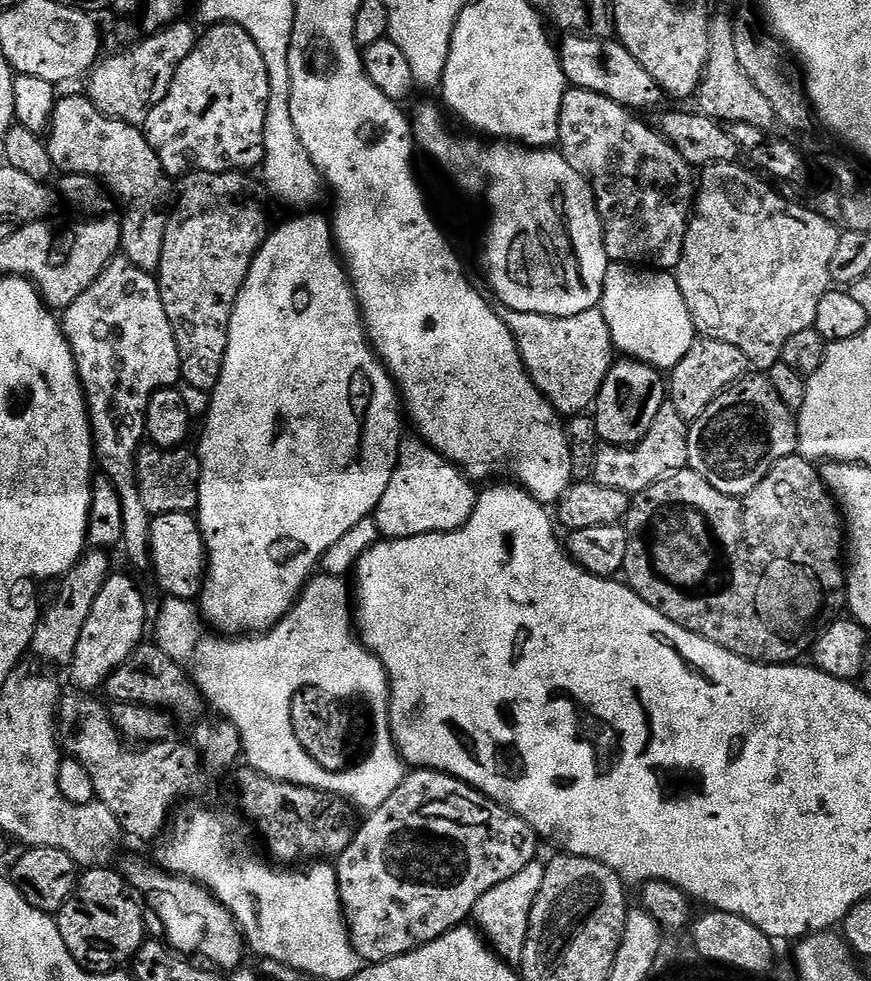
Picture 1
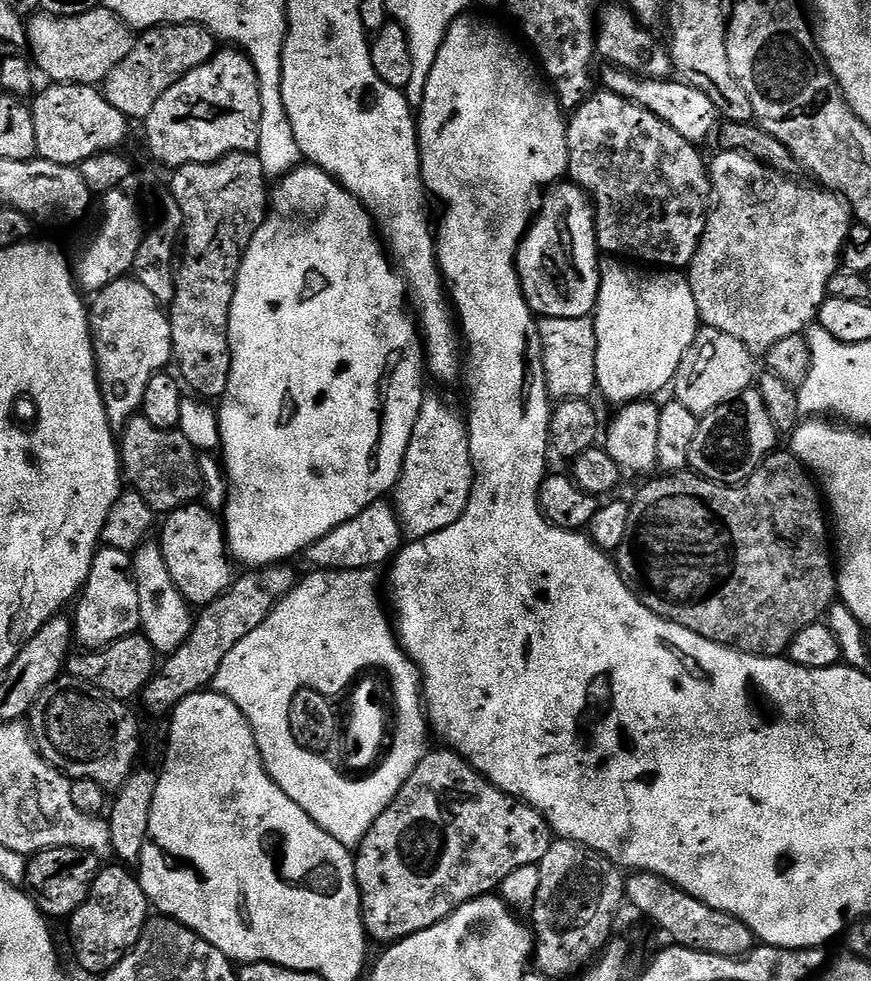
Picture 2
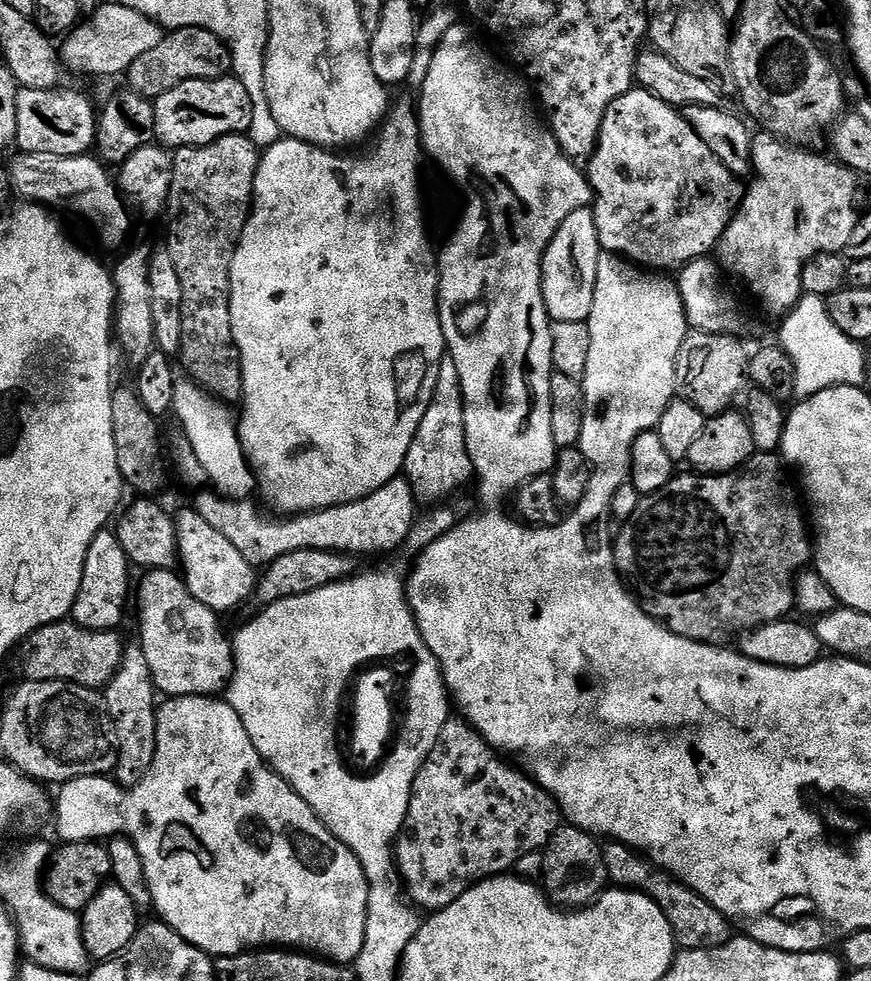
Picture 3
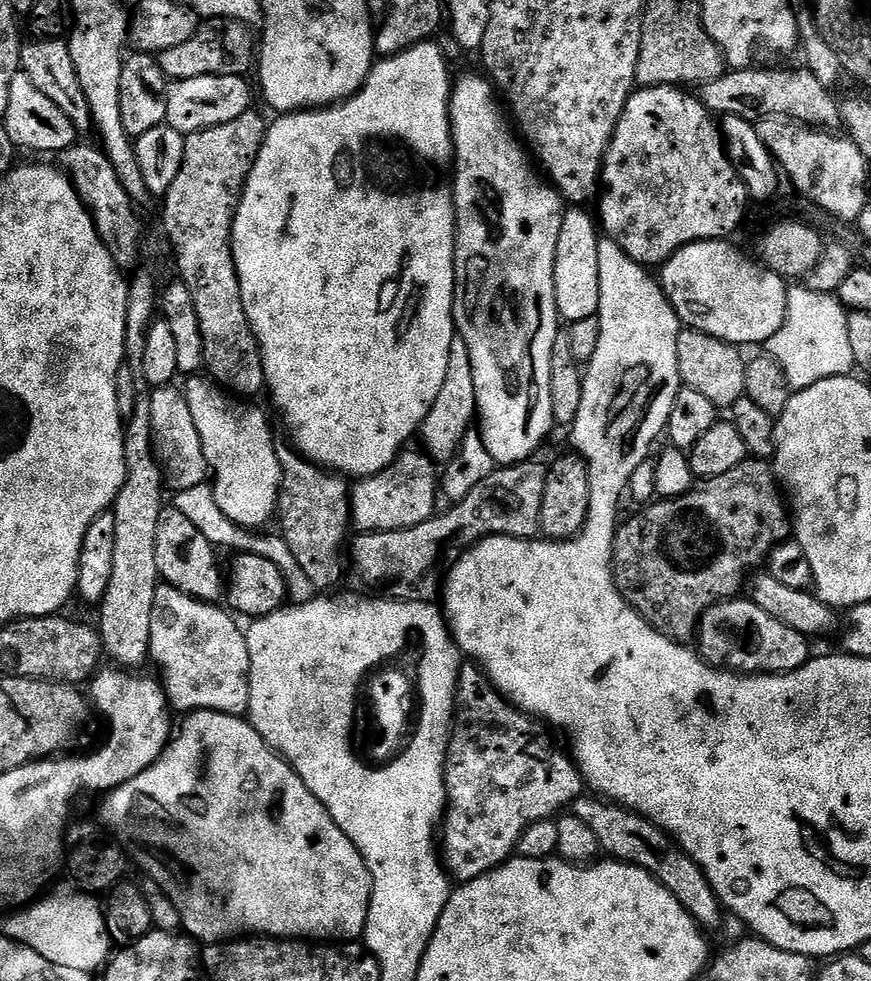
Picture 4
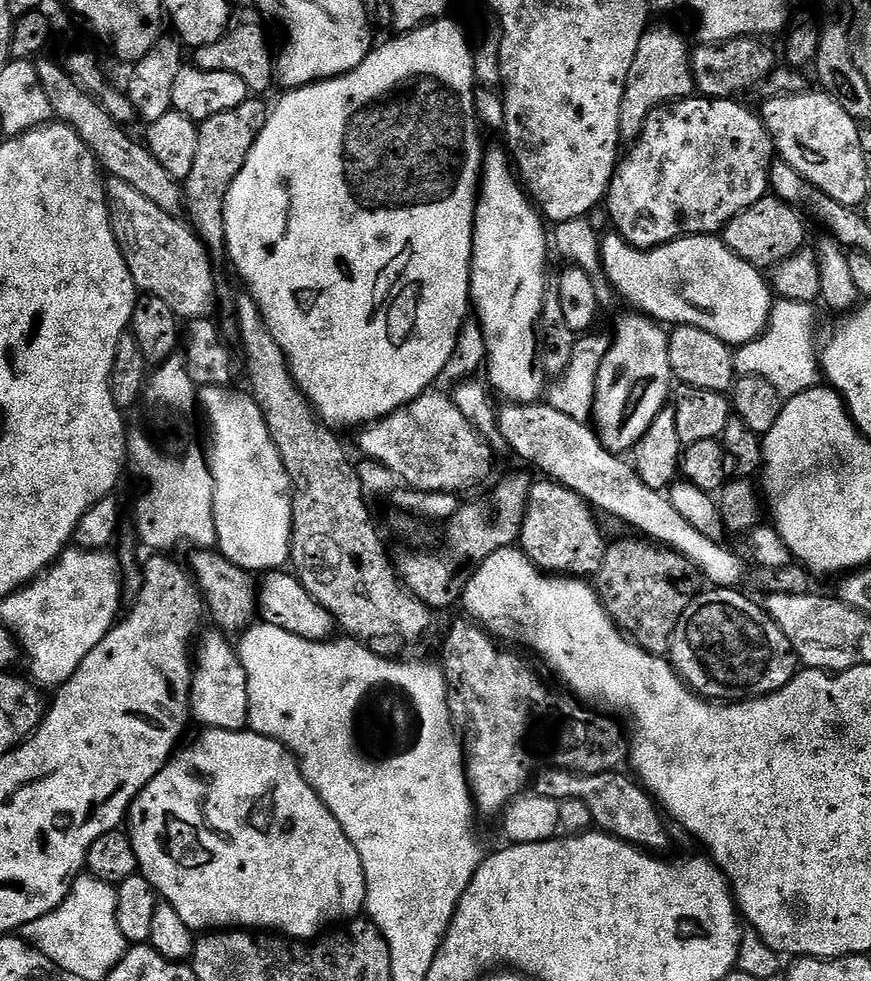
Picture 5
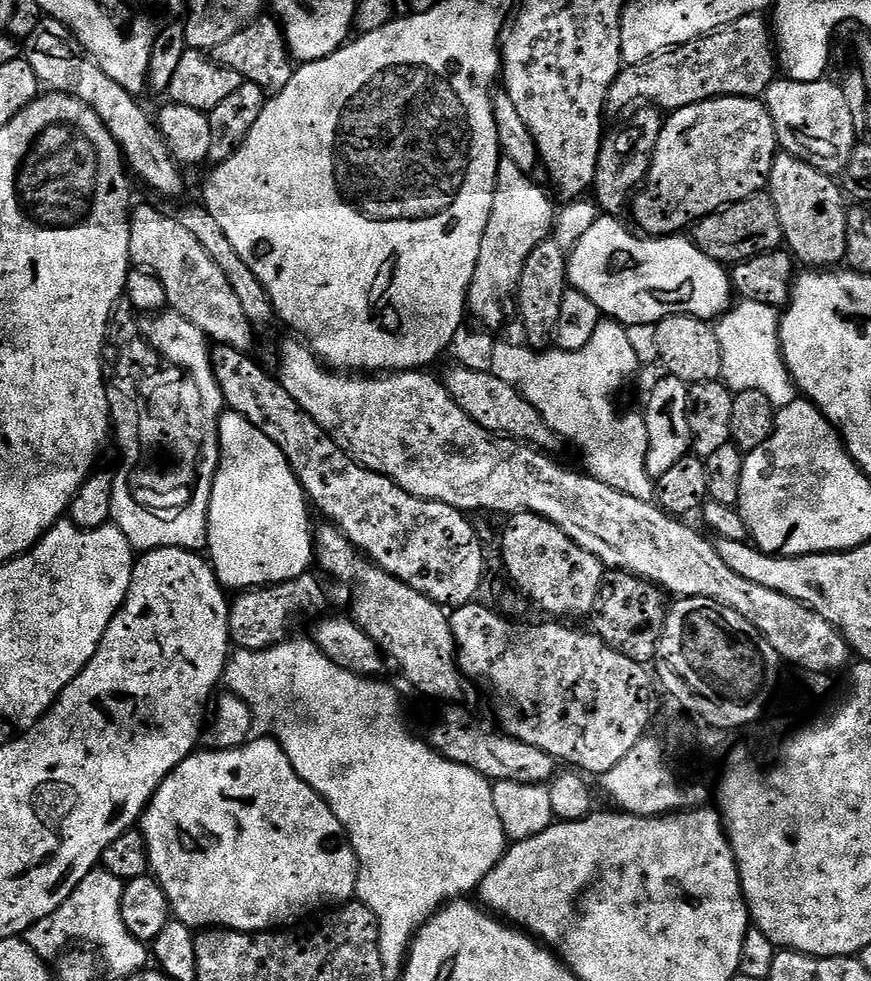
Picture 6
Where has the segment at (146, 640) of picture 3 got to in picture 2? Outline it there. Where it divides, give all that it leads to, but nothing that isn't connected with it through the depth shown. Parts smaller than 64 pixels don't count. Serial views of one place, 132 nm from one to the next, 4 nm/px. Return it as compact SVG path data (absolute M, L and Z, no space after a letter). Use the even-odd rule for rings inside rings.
M145 542L132 557L132 577L138 586L138 608L140 610L140 632L152 643L157 654L170 654L178 650L190 638L194 623L194 612L183 594L174 586L170 570L166 570L166 558L162 558L159 543Z

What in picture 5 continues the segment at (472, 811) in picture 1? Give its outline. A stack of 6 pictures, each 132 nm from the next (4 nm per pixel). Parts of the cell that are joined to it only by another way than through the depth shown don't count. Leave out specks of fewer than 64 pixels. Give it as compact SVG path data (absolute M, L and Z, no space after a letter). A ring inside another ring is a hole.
M463 618L448 632L448 637L444 640L444 660L442 659L442 667L444 670L444 677L448 683L448 705L452 708L452 715L468 731L468 740L466 736L466 775L468 777L468 789L472 791L472 803L476 806L476 811L481 817L496 816L499 817L504 809L525 791L524 788L533 783L534 777L549 764L554 768L564 768L567 772L584 772L585 775L602 774L603 772L615 772L621 767L620 763L627 761L630 756L630 740L624 732L612 720L603 720L599 716L601 713L589 709L577 697L571 694L565 694L563 691L551 692L548 689L548 684L542 677L536 673L537 665L527 660L527 655L521 654L519 651L513 650L511 647L505 646L503 643L497 641L496 637L489 634L481 625L473 622L471 619Z

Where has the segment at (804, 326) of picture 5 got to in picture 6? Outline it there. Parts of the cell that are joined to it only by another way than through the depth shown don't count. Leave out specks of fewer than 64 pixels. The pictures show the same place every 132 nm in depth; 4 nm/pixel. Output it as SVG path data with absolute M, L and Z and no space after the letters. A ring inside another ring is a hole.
M740 300L735 306L729 307L714 324L718 346L722 350L720 380L733 393L762 390L762 394L770 398L773 408L777 410L790 406L790 402L798 399L796 383L788 373L784 355L780 352L780 318L781 313L777 309L762 302Z

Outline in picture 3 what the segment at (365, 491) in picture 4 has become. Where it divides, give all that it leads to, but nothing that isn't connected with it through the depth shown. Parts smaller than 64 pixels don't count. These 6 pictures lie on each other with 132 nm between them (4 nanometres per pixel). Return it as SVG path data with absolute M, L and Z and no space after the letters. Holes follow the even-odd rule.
M403 478L386 482L382 490L374 490L374 494L358 502L324 508L321 512L294 514L289 518L277 518L259 503L251 504L253 501L248 498L229 498L215 490L200 490L195 494L196 512L202 514L206 523L214 526L218 534L223 534L242 553L242 558L257 570L273 564L282 558L282 554L294 554L294 550L330 550L357 558L376 556L379 552L395 553L402 546L406 534L410 534L418 515L416 496Z

